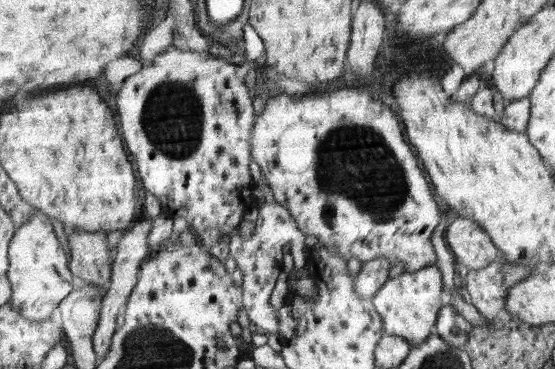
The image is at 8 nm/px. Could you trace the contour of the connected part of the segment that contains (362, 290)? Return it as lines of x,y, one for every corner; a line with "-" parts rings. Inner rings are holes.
387,258
374,259
363,263
356,280
356,292
366,300
371,300
388,282
392,261

